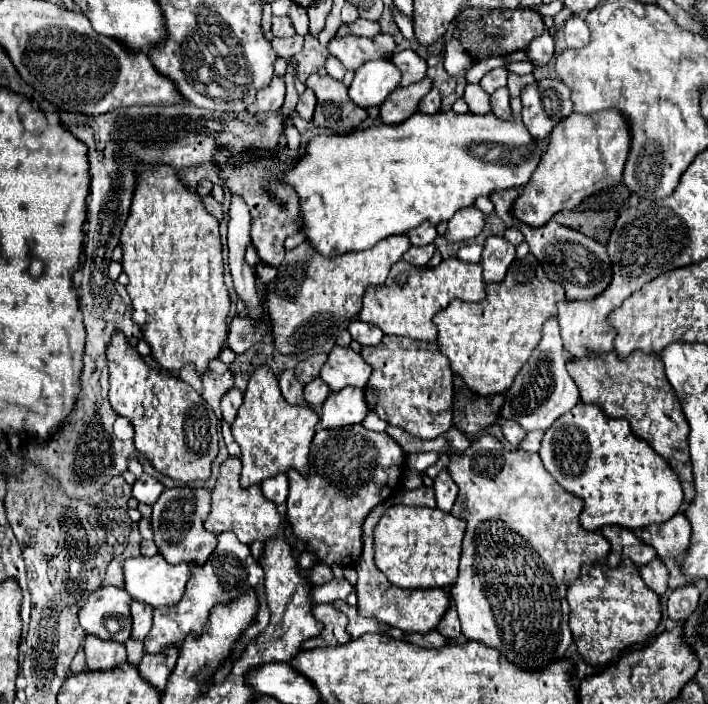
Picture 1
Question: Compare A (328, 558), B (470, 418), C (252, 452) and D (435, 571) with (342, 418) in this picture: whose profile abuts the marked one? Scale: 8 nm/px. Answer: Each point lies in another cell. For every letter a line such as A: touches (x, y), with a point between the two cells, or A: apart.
A: touches (339, 427)
B: apart
C: touches (318, 419)
D: apart

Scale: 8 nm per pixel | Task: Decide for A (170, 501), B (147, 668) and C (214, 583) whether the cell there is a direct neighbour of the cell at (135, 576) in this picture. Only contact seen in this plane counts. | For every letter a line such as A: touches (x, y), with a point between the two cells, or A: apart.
A: touches (171, 562)
B: apart
C: touches (183, 592)

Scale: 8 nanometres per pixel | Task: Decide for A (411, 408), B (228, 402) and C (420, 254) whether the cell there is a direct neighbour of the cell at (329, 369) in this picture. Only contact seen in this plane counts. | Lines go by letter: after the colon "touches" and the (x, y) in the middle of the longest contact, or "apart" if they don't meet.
A: touches (369, 365)
B: apart
C: apart

